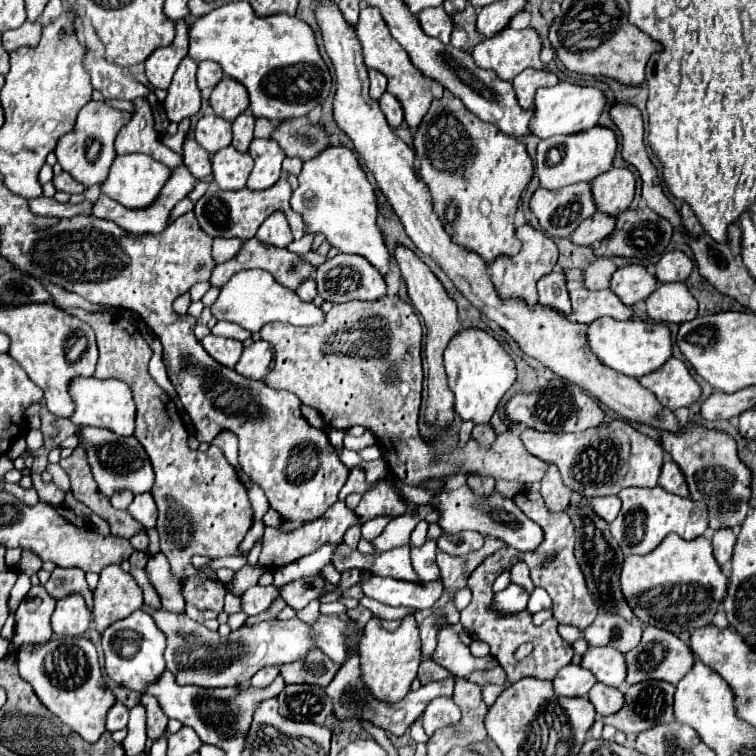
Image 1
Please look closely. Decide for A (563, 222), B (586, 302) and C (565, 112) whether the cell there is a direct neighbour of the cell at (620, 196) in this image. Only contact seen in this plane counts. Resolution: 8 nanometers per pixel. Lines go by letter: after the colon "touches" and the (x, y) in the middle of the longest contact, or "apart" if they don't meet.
A: touches (592, 197)
B: apart
C: apart

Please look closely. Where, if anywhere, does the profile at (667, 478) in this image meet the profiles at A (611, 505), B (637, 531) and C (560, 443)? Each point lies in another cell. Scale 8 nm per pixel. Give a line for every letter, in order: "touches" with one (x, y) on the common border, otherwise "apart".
A: apart
B: touches (671, 493)
C: touches (660, 470)

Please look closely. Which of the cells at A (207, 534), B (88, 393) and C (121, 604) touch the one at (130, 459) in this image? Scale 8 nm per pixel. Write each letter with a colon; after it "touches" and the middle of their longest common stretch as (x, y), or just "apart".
A: touches (148, 458)
B: touches (106, 429)
C: apart

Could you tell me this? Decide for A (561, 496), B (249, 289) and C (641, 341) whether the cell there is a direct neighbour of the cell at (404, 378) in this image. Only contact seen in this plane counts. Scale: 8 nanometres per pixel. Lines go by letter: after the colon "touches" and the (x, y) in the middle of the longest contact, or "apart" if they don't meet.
A: touches (544, 473)
B: touches (293, 325)
C: apart

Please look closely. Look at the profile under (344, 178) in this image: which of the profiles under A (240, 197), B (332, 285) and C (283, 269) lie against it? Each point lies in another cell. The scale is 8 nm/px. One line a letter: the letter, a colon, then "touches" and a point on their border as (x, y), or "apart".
A: touches (289, 201)
B: touches (365, 259)
C: apart

